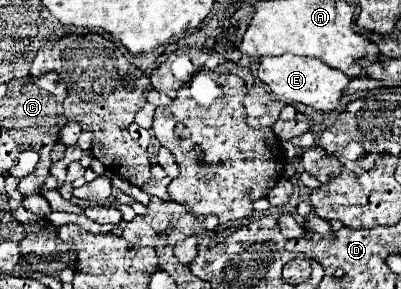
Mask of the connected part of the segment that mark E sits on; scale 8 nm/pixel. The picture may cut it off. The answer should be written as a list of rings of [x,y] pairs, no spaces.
[[[279,55],[279,57],[263,57],[257,77],[275,93],[289,103],[303,103],[317,111],[335,111],[339,107],[341,95],[349,77],[341,71],[327,67],[323,61],[315,57],[297,57],[297,55]]]

